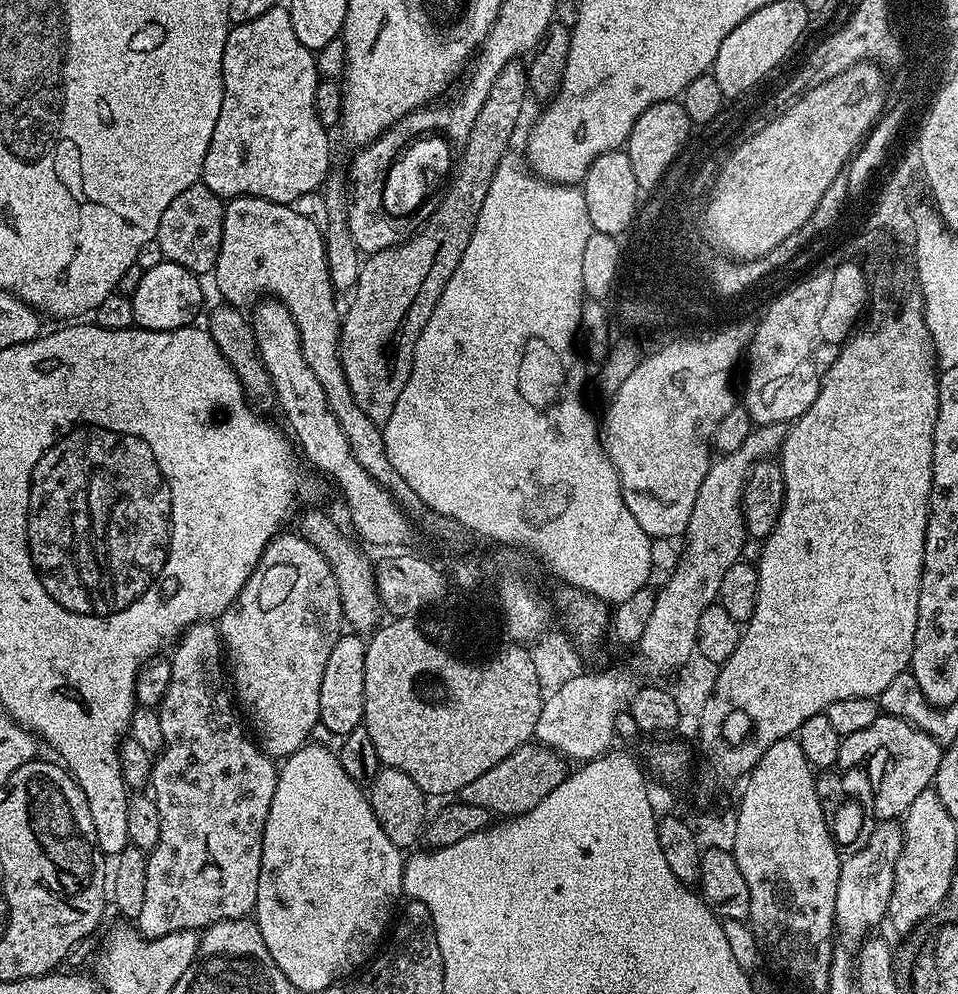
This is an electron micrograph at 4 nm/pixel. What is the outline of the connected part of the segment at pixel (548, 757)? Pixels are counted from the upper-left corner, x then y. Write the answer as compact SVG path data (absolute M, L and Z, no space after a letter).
M529 742L502 758L498 766L490 766L482 778L474 778L474 782L463 788L458 796L465 804L477 804L490 814L496 815L497 812L500 818L521 816L534 810L534 806L538 806L550 790L557 788L568 777L569 771L569 765L560 753L553 748L545 748L539 742Z

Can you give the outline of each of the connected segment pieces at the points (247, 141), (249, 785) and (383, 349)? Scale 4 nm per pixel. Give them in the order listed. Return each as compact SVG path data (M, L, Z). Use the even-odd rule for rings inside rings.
M287 7L271 8L250 22L229 27L222 54L222 78L222 110L206 150L203 184L221 198L257 196L291 205L297 203L299 196L310 195L319 184L321 187L330 175L328 167L332 164L330 132L319 121L315 108L315 92L322 77L316 71L313 49L298 42Z
M212 622L192 624L180 633L172 650L173 652L170 653L172 662L170 666L170 686L166 686L166 694L162 698L158 709L164 747L160 749L155 757L150 781L150 792L155 799L158 814L161 816L161 837L158 838L158 844L147 853L146 903L142 906L142 914L138 921L140 935L147 936L150 940L158 938L162 934L170 934L187 928L203 930L218 922L243 920L255 913L256 899L258 898L258 874L262 870L262 838L266 830L266 814L270 814L270 802L276 789L278 773L277 761L264 753L259 743L246 731L246 724L241 713L237 709L237 713L232 709L234 696L226 683L226 660L222 655L222 645L217 625Z
M513 62L502 66L498 78L490 86L486 100L474 118L474 126L463 141L464 153L454 164L454 171L447 181L448 193L440 200L440 205L425 219L423 228L414 233L405 244L387 248L381 252L371 253L361 263L358 282L351 293L352 305L343 313L340 321L340 361L346 374L346 382L350 382L350 394L354 394L354 402L362 406L362 414L366 414L375 422L383 425L394 410L394 402L398 402L398 394L406 386L412 373L414 350L426 322L430 322L430 314L434 314L434 306L438 306L438 298L442 298L442 290L446 282L450 282L450 274L458 270L458 262L462 262L462 254L466 246L470 246L470 234L474 234L474 226L478 222L478 214L482 214L482 202L486 202L486 190L490 190L490 182L494 178L494 170L498 170L498 162L509 153L508 143L521 123L520 114L523 102L529 95L528 74L525 65Z

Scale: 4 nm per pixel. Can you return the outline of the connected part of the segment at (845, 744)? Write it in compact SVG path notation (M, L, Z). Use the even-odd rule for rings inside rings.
M881 714L866 730L843 737L836 759L842 769L864 764L868 771L868 784L872 787L872 812L880 822L892 822L903 817L905 810L926 790L936 778L940 765L942 745L930 734L914 728L902 718Z

